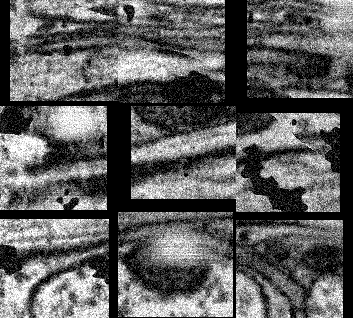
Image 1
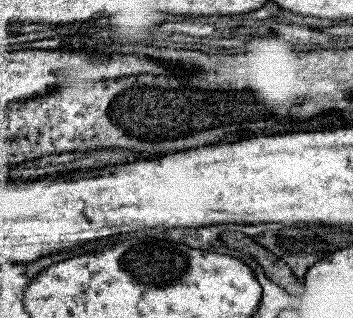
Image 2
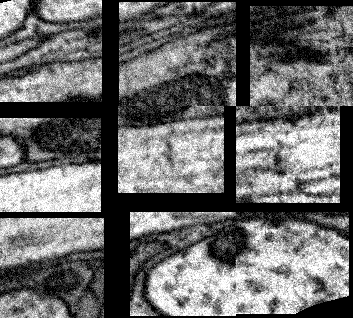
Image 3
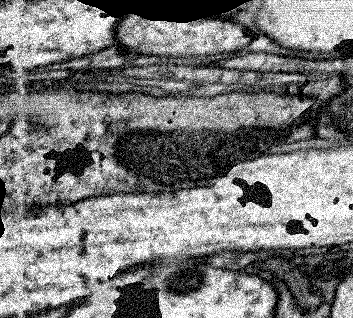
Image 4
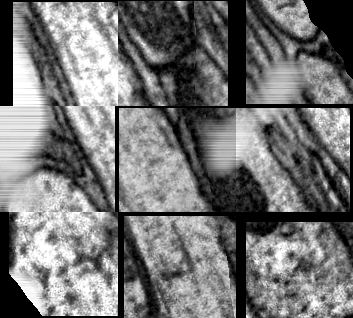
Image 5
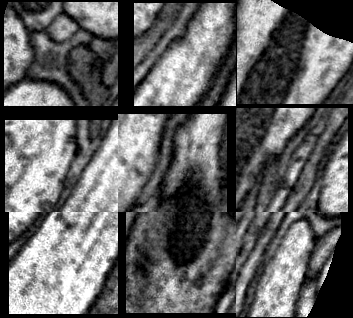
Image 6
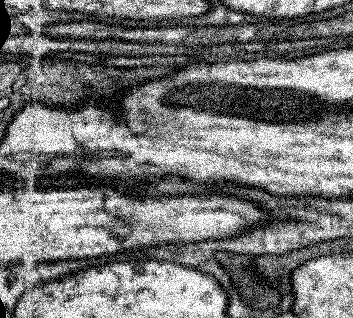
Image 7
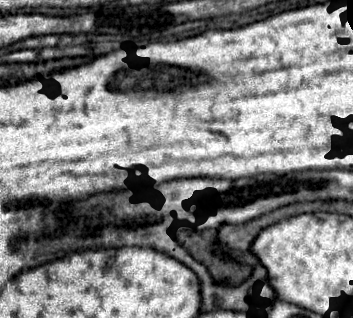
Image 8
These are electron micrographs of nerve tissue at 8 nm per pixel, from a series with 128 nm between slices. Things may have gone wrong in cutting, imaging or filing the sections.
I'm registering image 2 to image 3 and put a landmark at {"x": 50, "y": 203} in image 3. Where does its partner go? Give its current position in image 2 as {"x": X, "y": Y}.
{"x": 283, "y": 168}

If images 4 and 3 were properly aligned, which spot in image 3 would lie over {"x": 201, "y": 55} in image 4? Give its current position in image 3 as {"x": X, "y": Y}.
{"x": 124, "y": 19}

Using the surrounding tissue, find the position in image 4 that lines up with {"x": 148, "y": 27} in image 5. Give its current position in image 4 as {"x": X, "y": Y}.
{"x": 331, "y": 127}

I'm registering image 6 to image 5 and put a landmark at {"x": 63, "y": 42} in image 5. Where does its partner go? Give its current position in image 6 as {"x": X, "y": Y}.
{"x": 193, "y": 16}

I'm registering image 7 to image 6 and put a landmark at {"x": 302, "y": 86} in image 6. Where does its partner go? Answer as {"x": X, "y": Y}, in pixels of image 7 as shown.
{"x": 347, "y": 79}

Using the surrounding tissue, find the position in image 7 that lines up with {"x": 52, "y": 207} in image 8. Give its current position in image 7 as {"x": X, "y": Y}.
{"x": 83, "y": 213}

